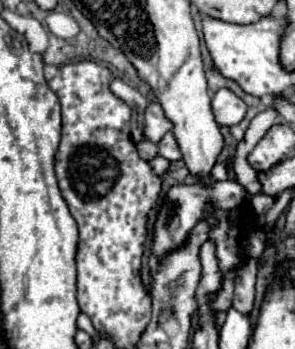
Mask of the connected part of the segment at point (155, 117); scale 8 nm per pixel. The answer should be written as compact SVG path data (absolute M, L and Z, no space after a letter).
M151 103L145 109L145 139L159 143L167 131L173 129L173 123L165 117L159 103Z

